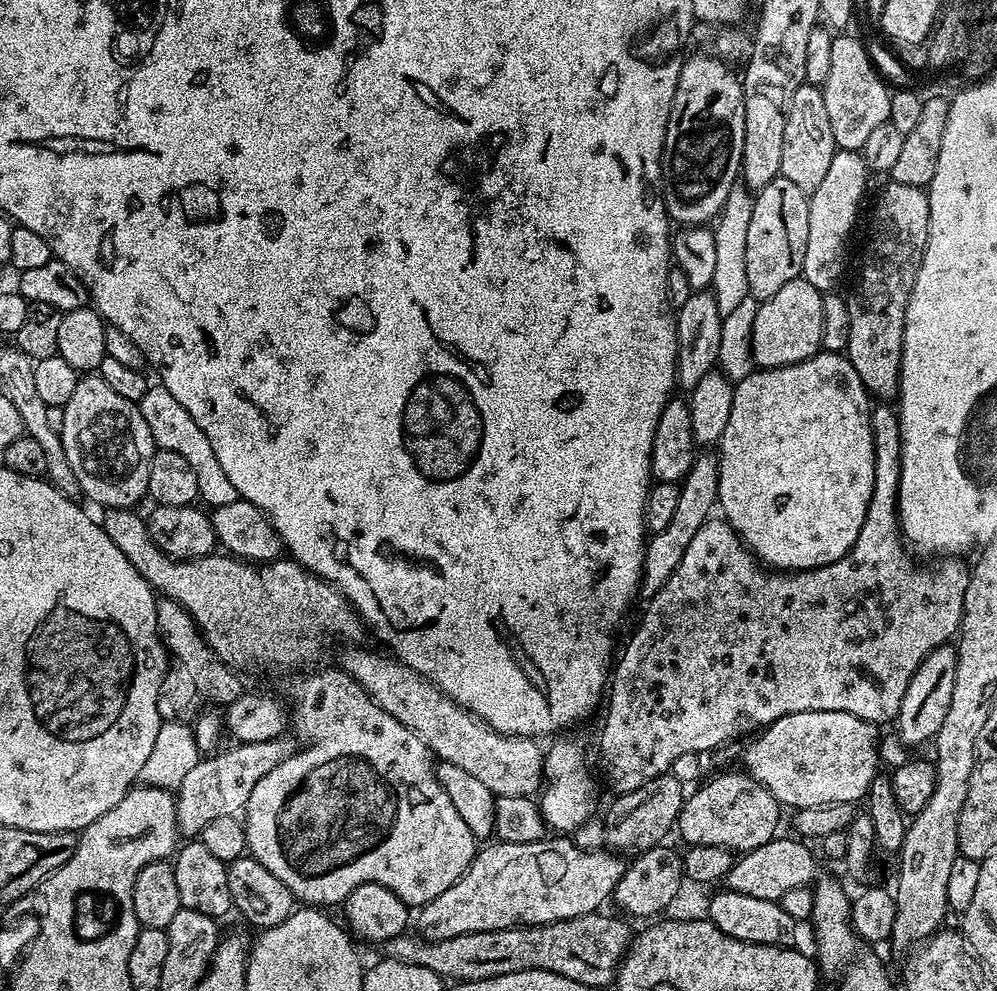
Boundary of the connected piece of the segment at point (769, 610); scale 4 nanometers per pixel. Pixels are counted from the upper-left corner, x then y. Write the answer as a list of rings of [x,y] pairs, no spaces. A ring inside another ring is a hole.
[[[888,402],[877,403],[870,414],[870,430],[874,438],[874,494],[870,494],[870,506],[866,522],[862,522],[862,530],[858,534],[858,542],[854,542],[852,549],[838,562],[803,570],[769,570],[753,556],[751,548],[723,518],[709,518],[698,530],[698,534],[694,534],[690,546],[686,546],[686,554],[682,554],[682,562],[678,562],[674,574],[666,578],[666,586],[662,586],[662,590],[658,590],[647,601],[648,609],[645,610],[636,633],[629,638],[624,653],[621,656],[619,653],[610,672],[610,687],[606,692],[608,713],[604,716],[604,729],[600,732],[600,764],[604,767],[604,776],[613,788],[613,793],[638,790],[651,779],[658,779],[671,769],[675,760],[682,758],[682,754],[708,754],[711,748],[716,748],[719,744],[726,743],[731,736],[738,735],[744,723],[767,726],[786,714],[838,710],[854,714],[877,726],[891,725],[900,712],[902,698],[906,698],[906,686],[914,670],[918,670],[921,662],[935,648],[949,643],[959,633],[960,620],[964,617],[969,569],[966,564],[964,568],[965,561],[960,558],[937,559],[933,568],[919,568],[915,559],[908,560],[909,553],[900,535],[896,514],[902,454],[897,409]]]

